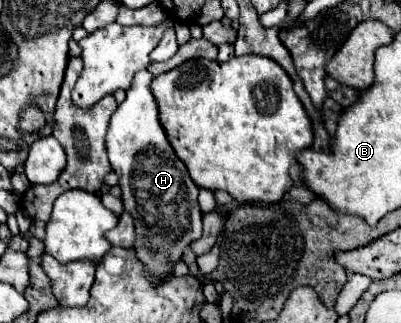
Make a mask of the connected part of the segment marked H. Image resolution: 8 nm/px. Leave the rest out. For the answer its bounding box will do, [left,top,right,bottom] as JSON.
[107,70,201,280]

